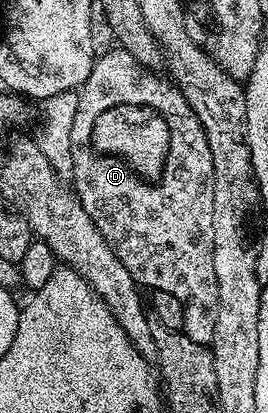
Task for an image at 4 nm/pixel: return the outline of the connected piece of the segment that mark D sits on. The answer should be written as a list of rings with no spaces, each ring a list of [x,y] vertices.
[[[113,46],[110,52],[105,52],[96,57],[93,69],[85,83],[77,92],[77,109],[75,110],[75,122],[71,122],[71,162],[73,170],[71,173],[71,187],[77,193],[83,210],[95,222],[99,234],[111,246],[111,250],[127,266],[127,270],[133,279],[137,281],[142,289],[158,292],[167,290],[167,294],[175,294],[179,302],[183,302],[185,311],[185,327],[183,329],[191,342],[212,345],[215,338],[215,325],[219,319],[219,286],[215,278],[215,178],[213,177],[213,163],[211,162],[211,146],[207,146],[207,134],[199,122],[199,118],[191,110],[183,93],[177,89],[176,84],[170,82],[164,75],[158,74],[152,68],[145,68],[120,46]]]

